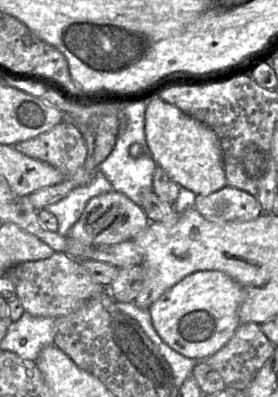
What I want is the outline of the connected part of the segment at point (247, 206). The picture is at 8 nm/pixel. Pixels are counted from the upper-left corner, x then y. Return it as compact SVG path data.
M226 185L209 195L197 195L194 208L208 221L250 221L259 217L262 207L249 192Z

